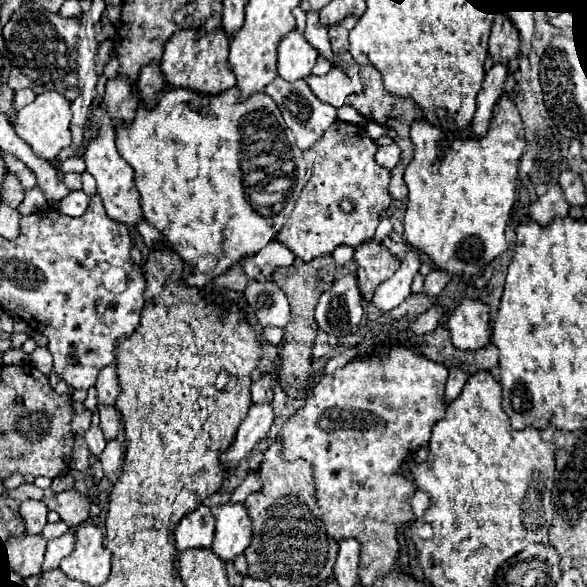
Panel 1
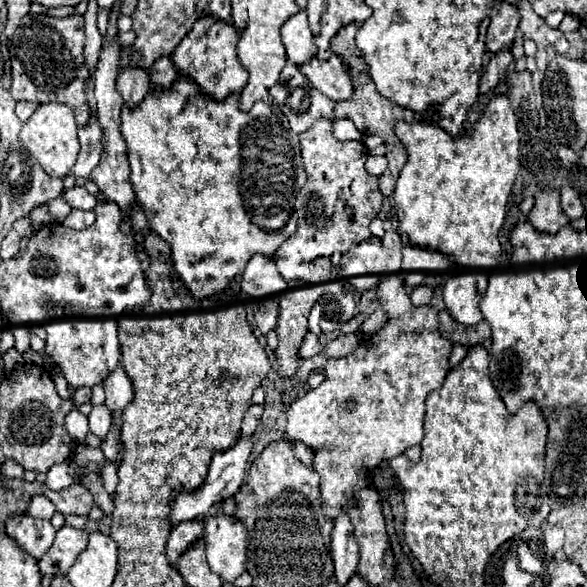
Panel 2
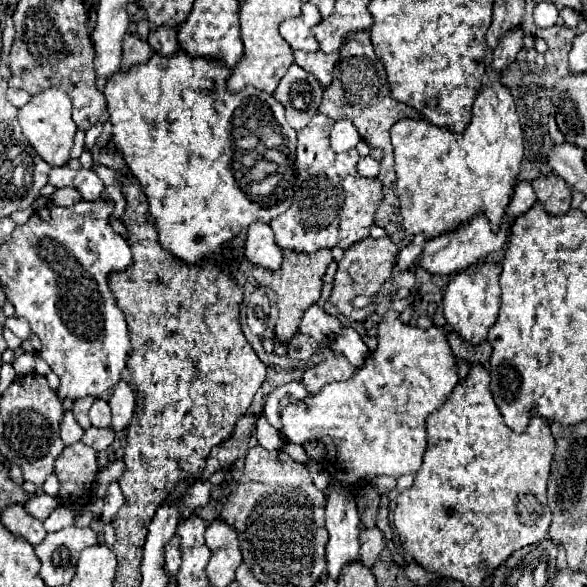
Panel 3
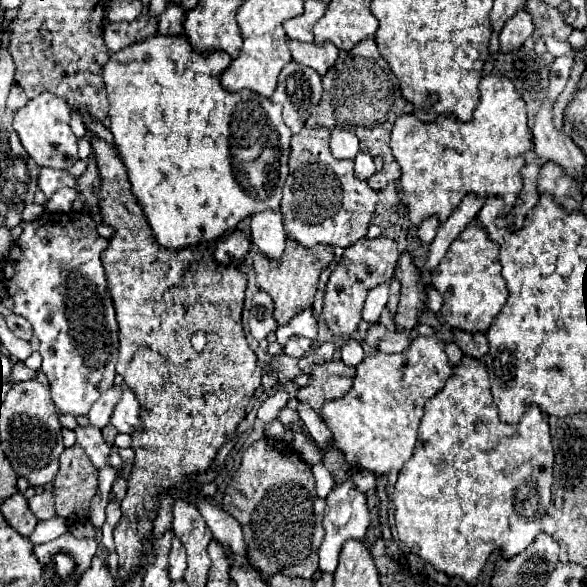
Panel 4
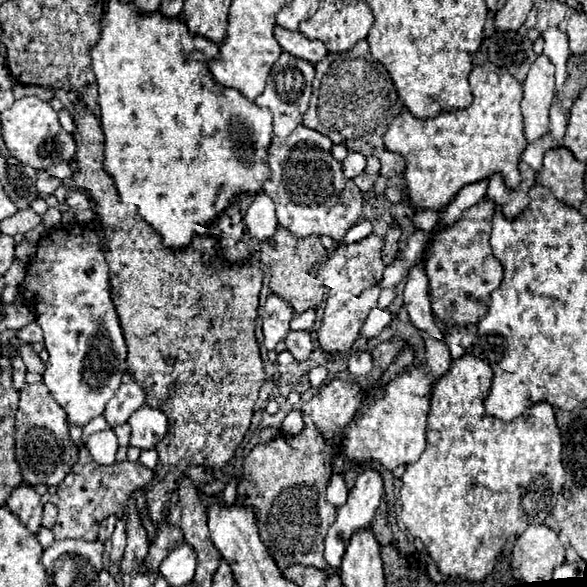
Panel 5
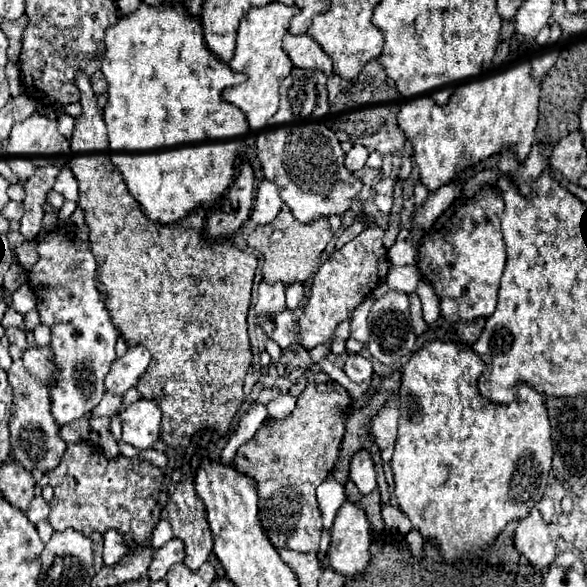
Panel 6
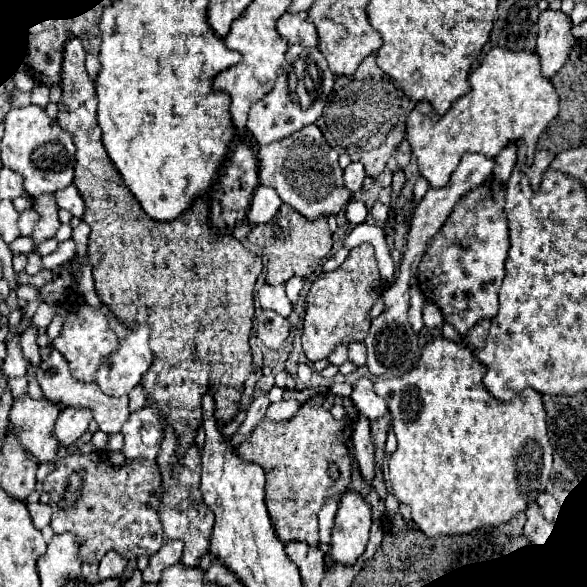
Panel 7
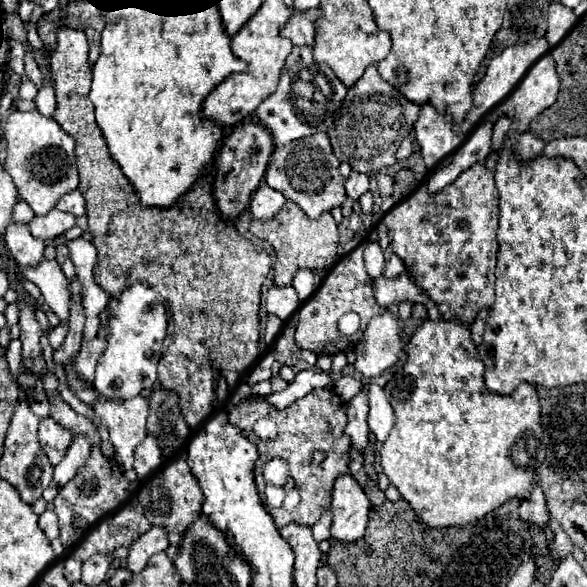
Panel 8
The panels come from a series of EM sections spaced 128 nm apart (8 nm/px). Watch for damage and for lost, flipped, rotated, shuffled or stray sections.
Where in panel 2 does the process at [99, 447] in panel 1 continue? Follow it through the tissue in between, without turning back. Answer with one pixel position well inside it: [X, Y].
[100, 419]

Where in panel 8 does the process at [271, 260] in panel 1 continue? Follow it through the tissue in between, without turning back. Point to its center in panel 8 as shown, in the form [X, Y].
[266, 202]

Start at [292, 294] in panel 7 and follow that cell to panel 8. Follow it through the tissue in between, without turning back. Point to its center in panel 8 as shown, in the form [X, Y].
[305, 282]

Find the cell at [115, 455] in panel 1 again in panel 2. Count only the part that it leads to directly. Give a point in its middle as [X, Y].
[109, 471]

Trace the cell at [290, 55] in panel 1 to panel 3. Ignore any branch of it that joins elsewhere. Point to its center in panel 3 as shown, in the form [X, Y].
[298, 32]

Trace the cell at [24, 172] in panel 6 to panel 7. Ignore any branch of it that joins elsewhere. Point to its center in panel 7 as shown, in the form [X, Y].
[9, 186]

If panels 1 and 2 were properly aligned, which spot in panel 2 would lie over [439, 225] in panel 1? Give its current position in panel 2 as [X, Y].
[435, 234]

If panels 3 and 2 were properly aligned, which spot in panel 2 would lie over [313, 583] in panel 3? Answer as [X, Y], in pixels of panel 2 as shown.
[315, 584]

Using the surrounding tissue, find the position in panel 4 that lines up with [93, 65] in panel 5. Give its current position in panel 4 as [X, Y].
[102, 68]

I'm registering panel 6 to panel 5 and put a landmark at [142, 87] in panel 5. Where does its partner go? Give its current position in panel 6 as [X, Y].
[154, 105]

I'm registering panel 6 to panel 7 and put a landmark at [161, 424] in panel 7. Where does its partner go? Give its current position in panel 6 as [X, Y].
[159, 416]

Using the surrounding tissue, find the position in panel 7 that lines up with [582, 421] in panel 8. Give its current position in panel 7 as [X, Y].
[584, 423]

